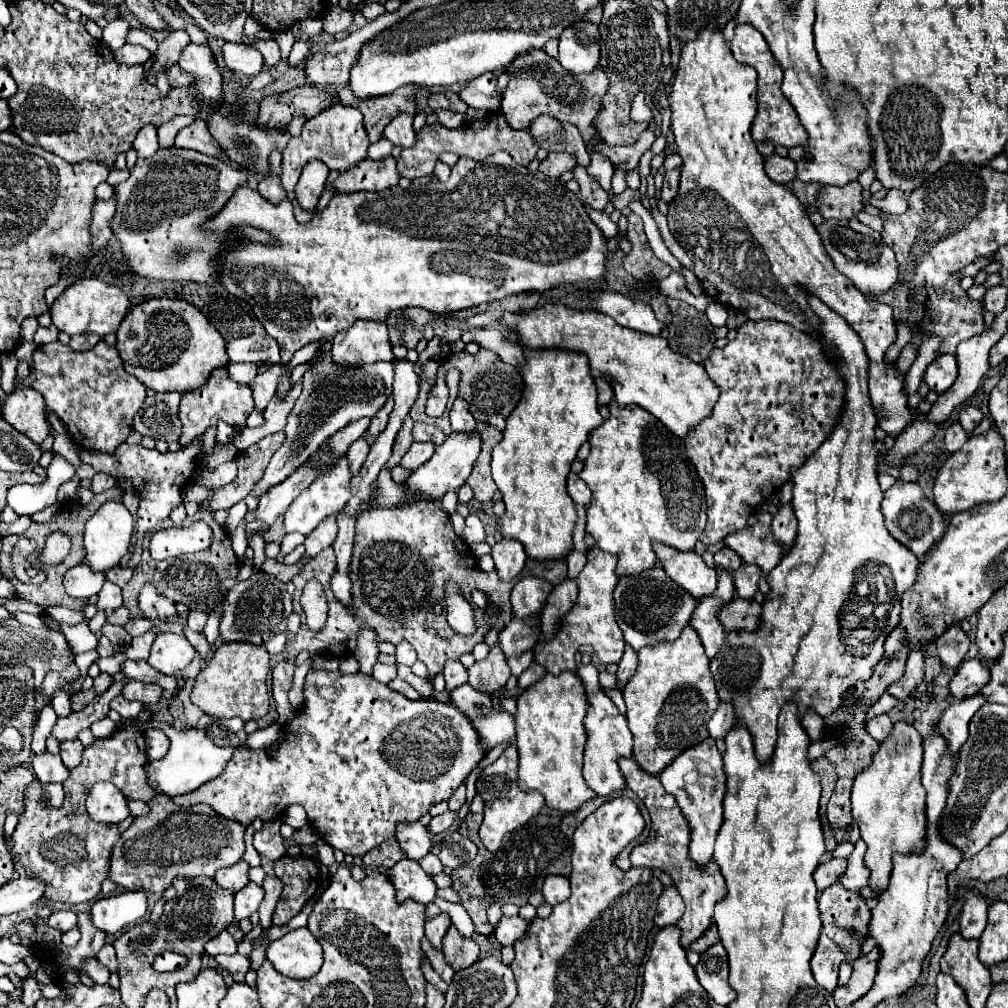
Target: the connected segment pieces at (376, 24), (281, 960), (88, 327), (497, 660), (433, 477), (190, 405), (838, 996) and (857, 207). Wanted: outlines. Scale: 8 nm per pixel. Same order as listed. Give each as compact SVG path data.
M385 13L373 21L369 21L363 29L359 31L353 31L351 35L347 35L345 39L339 39L339 41L333 41L331 45L325 45L321 51L313 53L313 57L309 57L305 61L305 75L307 75L307 81L313 83L313 85L319 85L319 87L325 87L325 85L343 85L343 83L349 83L349 71L351 67L357 63L359 55L361 55L361 47L365 43L369 43L373 37L377 37L383 29L391 27L393 23L399 21L399 13Z
M299 927L273 941L267 947L267 959L287 977L309 979L323 965L323 949L307 927Z
M89 277L67 287L55 299L55 303L51 305L51 319L53 319L53 325L67 335L97 333L105 337L107 333L115 333L119 329L127 311L129 311L129 299L119 287L103 283L97 277Z
M499 643L491 647L489 655L483 661L475 661L469 671L469 685L477 691L485 693L495 693L501 691L511 677L511 669L507 665L507 657L503 655Z
M475 429L471 433L451 433L435 449L433 457L411 473L409 483L413 483L413 487L421 487L421 491L425 491L425 495L443 495L445 491L459 489L467 481L467 477L471 475L471 469L475 465L475 459L479 457L479 451L481 451L479 429Z
M227 367L215 369L209 377L209 381L189 393L183 395L181 407L179 407L179 419L183 423L183 435L179 443L185 447L189 445L197 435L205 433L209 427L217 427L219 421L229 423L231 427L245 427L247 415L255 409L253 403L253 391L249 385L241 385L229 377Z
M875 947L871 953L861 955L857 959L857 963L853 963L853 975L851 975L849 983L845 987L839 985L837 993L833 993L837 1007L851 1005L853 1001L863 997L873 987L873 979L879 969L879 959L881 959L881 951L879 951L879 947Z
M859 181L843 187L825 187L819 195L819 213L825 219L853 219L865 211Z

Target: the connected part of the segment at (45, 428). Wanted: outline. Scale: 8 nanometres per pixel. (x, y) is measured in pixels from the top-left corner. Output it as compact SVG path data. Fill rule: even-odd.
M15 387L3 405L5 421L9 421L17 431L29 435L35 443L41 443L51 427L47 423L47 405L41 393L29 387Z

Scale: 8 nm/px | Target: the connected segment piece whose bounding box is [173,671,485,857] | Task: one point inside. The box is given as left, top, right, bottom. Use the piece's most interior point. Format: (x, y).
(360, 758)

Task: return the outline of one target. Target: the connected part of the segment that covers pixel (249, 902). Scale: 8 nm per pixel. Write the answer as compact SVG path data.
M249 883L239 893L235 893L235 919L241 921L245 917L251 917L257 911L261 899L263 899L263 887L255 883Z

